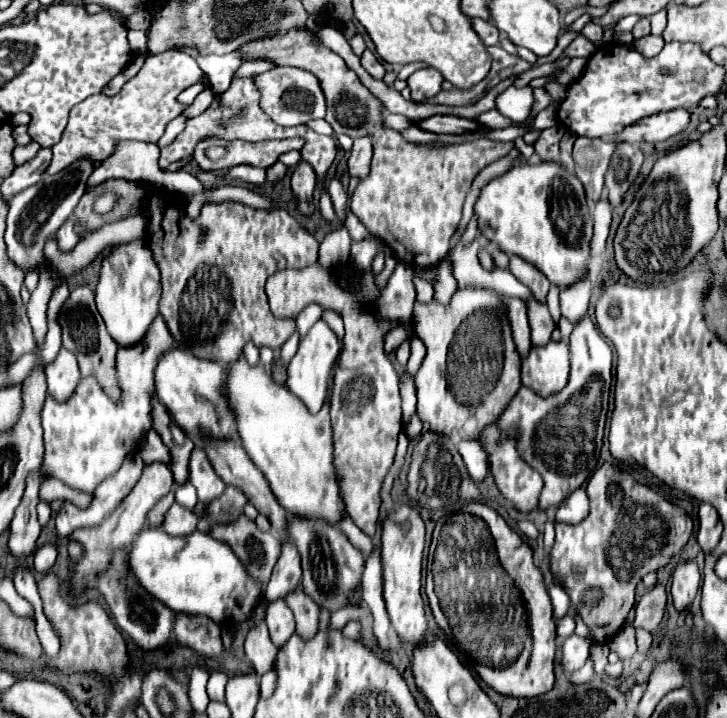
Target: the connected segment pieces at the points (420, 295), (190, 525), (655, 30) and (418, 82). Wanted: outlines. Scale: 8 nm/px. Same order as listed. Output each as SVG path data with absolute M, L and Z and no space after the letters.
M414 274L414 282L416 282L416 300L420 300L420 302L432 300L432 294L434 294L432 284L428 280L424 280L422 276L418 276L418 274Z
M172 506L166 512L166 520L162 524L162 530L166 534L180 536L180 534L190 534L192 530L196 530L196 526L198 526L198 518L188 508Z
M666 8L656 12L654 16L650 16L650 22L652 22L652 34L658 36L664 30L664 26L666 26Z
M436 68L418 70L406 82L412 92L412 102L416 104L422 104L424 100L434 98L442 90L442 74Z

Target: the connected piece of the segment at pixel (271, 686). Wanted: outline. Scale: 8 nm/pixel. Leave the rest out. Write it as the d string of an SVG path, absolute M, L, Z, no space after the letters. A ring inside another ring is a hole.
M274 670L265 673L260 680L260 696L270 698L276 689L277 674Z

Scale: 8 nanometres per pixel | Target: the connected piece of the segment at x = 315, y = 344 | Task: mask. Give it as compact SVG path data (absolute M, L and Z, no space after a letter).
M318 320L310 328L306 338L300 342L300 348L298 348L296 356L288 364L288 382L286 382L286 388L292 394L296 394L308 406L310 412L318 412L322 402L324 402L324 396L326 396L326 390L328 390L330 366L336 360L338 352L340 352L340 340L336 338L336 334L330 330L330 326L324 320Z

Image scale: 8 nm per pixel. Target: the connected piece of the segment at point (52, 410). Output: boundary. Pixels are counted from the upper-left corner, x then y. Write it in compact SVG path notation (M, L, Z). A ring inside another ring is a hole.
M158 314L152 322L152 330L144 336L144 342L120 348L116 354L118 382L122 388L122 404L114 404L98 386L94 378L82 378L74 396L58 404L50 396L42 408L42 428L44 428L44 466L42 474L46 478L62 480L66 486L92 494L94 488L114 474L122 460L138 448L140 438L152 428L150 418L150 398L154 396L154 366L156 358L172 346L172 334Z

